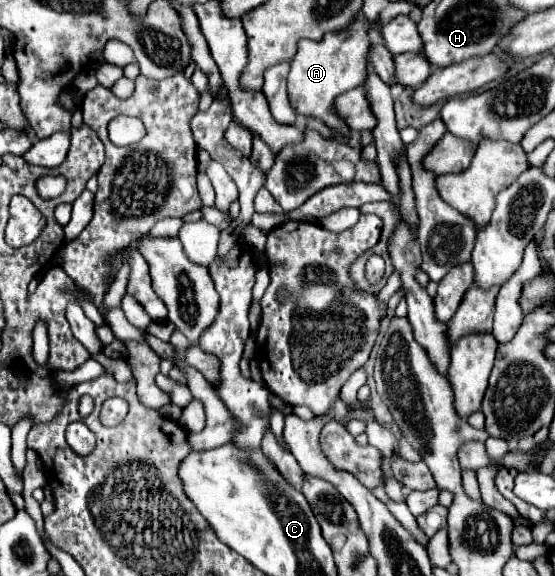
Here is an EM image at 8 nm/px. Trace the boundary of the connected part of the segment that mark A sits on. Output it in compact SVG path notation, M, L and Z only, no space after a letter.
M356 16L344 32L330 32L320 42L306 42L298 44L298 52L290 62L290 76L288 76L288 90L292 96L292 104L300 116L316 116L326 122L328 128L348 134L348 124L338 116L334 110L334 100L356 86L362 86L370 74L368 64L368 48L372 48L370 32L380 32L380 26L366 16Z

